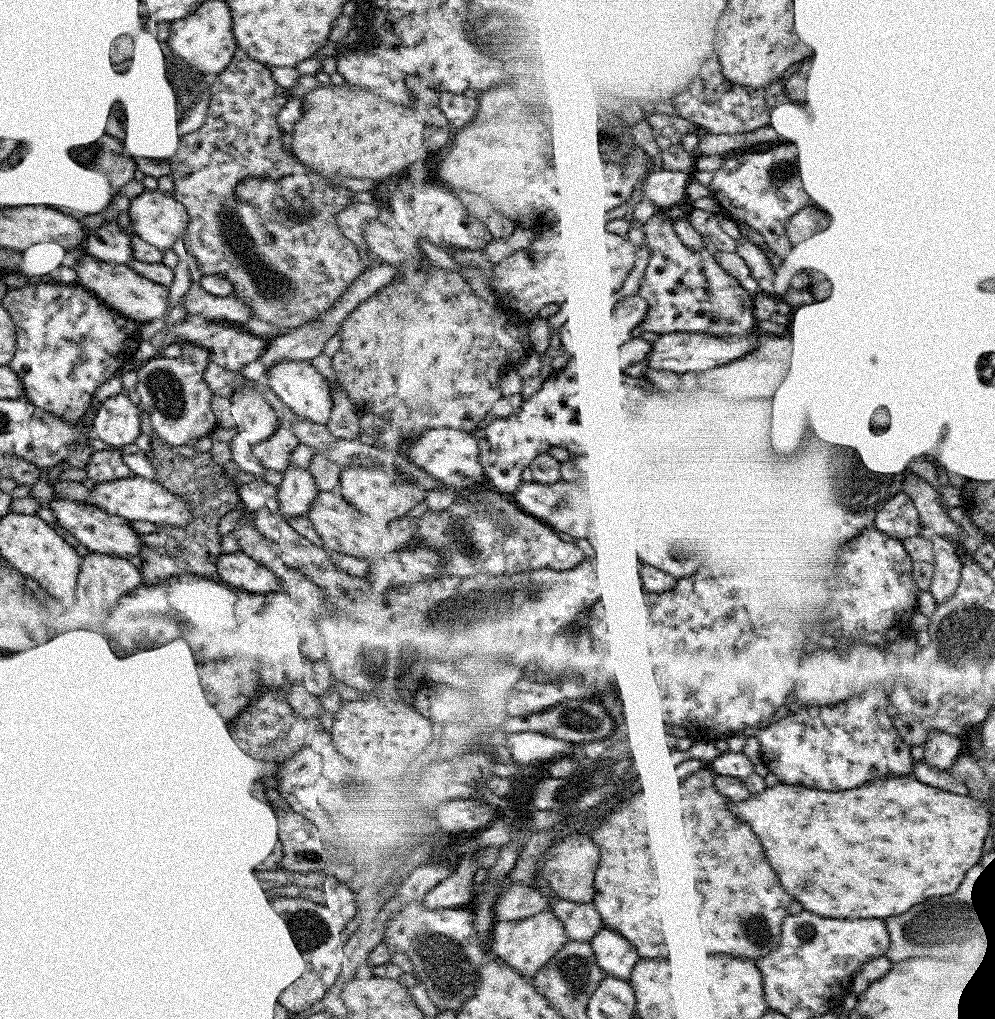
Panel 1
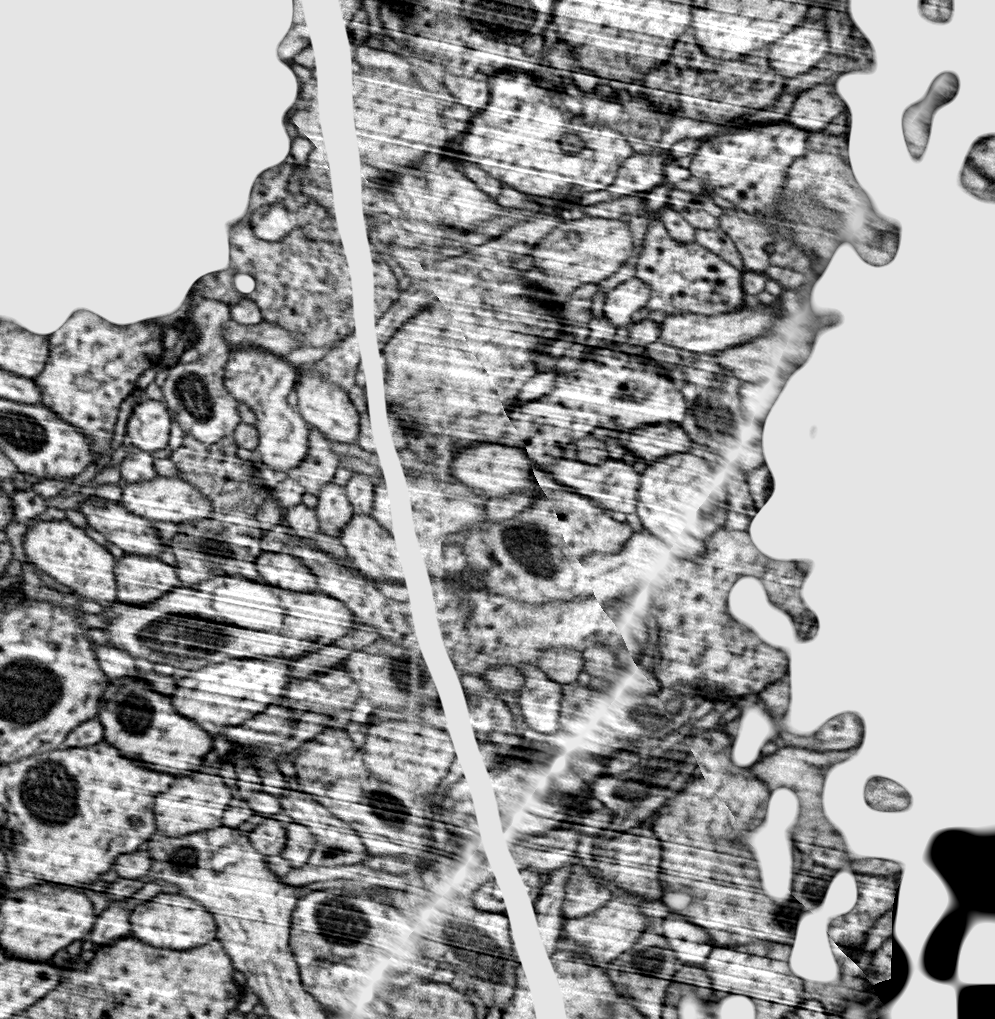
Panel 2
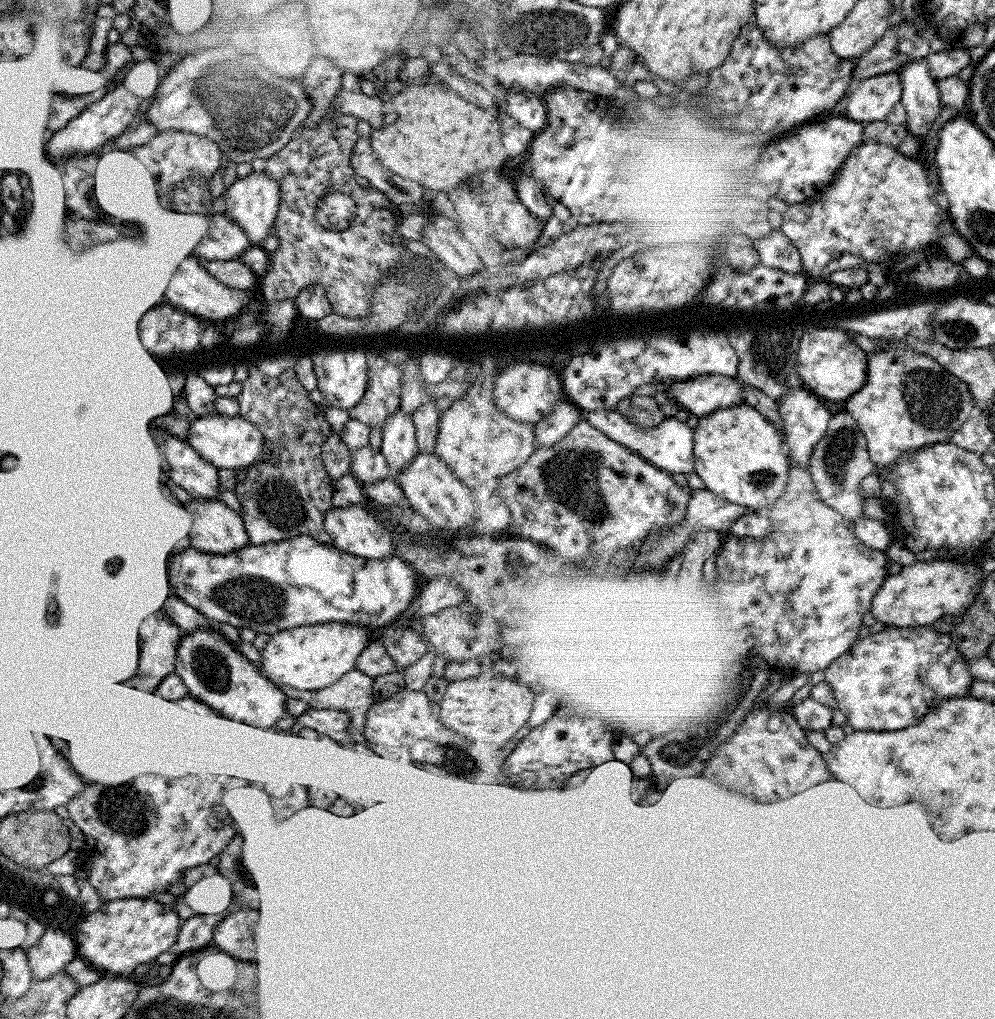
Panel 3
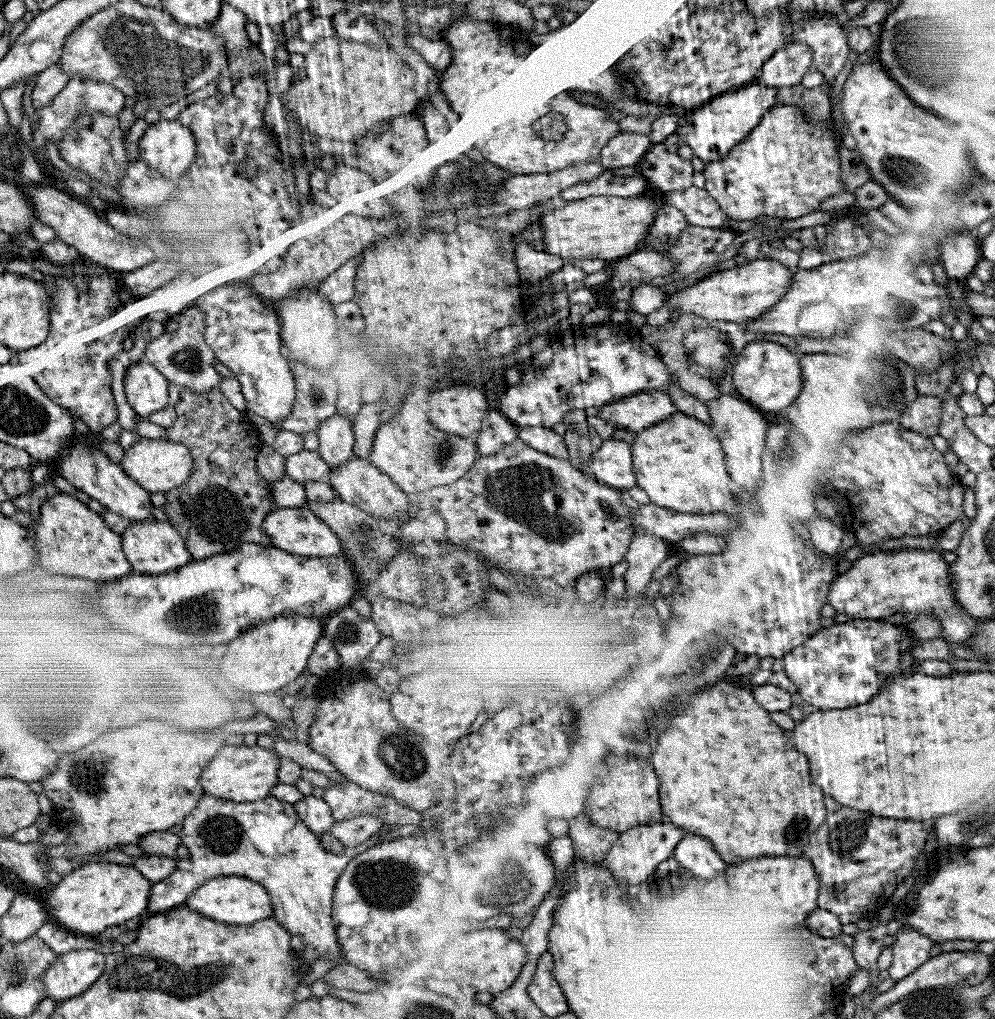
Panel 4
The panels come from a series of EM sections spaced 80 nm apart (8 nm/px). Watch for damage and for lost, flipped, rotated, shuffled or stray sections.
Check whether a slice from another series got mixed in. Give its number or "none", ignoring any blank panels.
none

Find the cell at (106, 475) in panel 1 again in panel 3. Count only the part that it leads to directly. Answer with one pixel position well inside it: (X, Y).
(200, 398)

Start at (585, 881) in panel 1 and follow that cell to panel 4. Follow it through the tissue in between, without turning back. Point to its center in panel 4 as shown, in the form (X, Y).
(627, 792)

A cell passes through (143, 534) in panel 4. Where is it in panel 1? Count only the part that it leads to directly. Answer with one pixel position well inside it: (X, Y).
(101, 582)

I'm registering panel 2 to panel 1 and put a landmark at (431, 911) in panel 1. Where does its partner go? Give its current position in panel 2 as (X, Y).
(477, 916)

